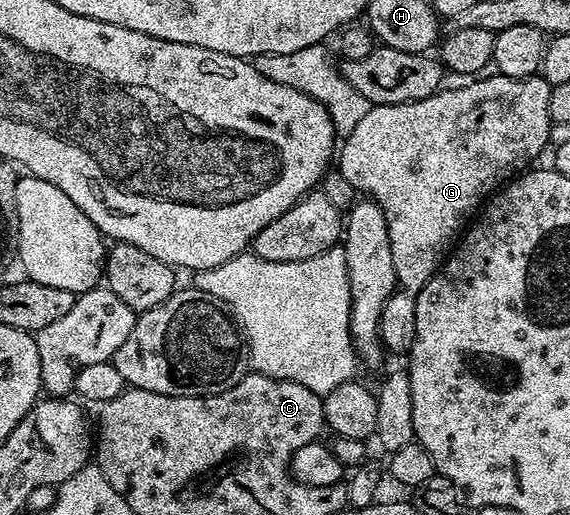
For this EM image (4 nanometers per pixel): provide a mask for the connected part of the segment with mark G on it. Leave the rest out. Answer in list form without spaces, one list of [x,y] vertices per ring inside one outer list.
[[[496,75],[491,77],[491,81],[474,78],[466,83],[469,83],[466,87],[446,86],[437,94],[417,99],[414,103],[379,103],[370,106],[369,112],[363,117],[363,121],[359,121],[359,125],[355,125],[355,129],[351,129],[351,133],[344,136],[343,142],[345,144],[342,147],[340,144],[339,147],[339,159],[341,155],[339,171],[343,177],[354,186],[357,193],[377,203],[379,209],[383,209],[383,213],[387,217],[387,233],[391,237],[391,261],[395,261],[395,277],[399,280],[402,288],[405,286],[420,289],[424,287],[427,281],[431,281],[431,277],[441,270],[442,263],[445,262],[454,244],[458,242],[459,236],[466,230],[467,224],[474,218],[478,208],[502,184],[512,180],[518,174],[519,169],[529,165],[524,165],[524,163],[531,162],[549,143],[549,129],[551,126],[549,121],[549,93],[551,85],[544,77],[512,79],[506,75]]]

